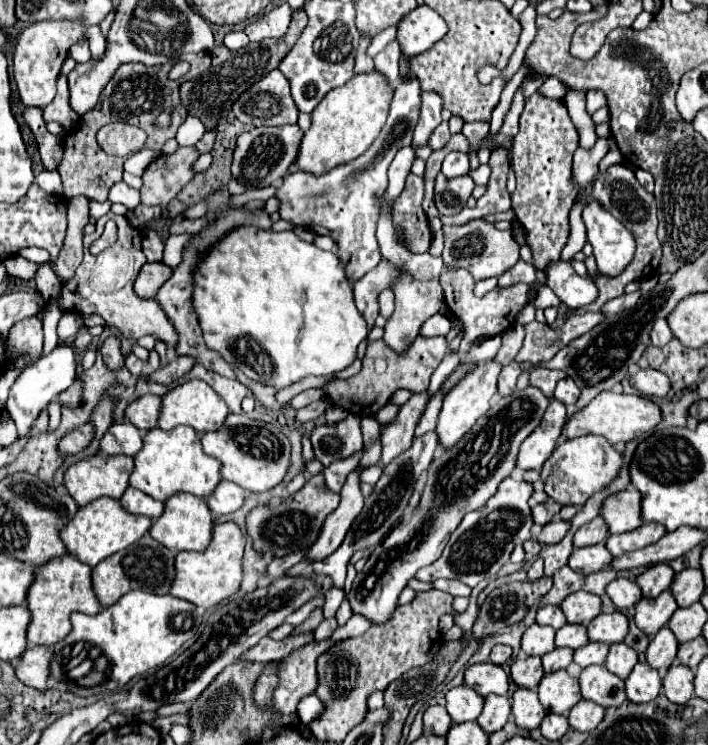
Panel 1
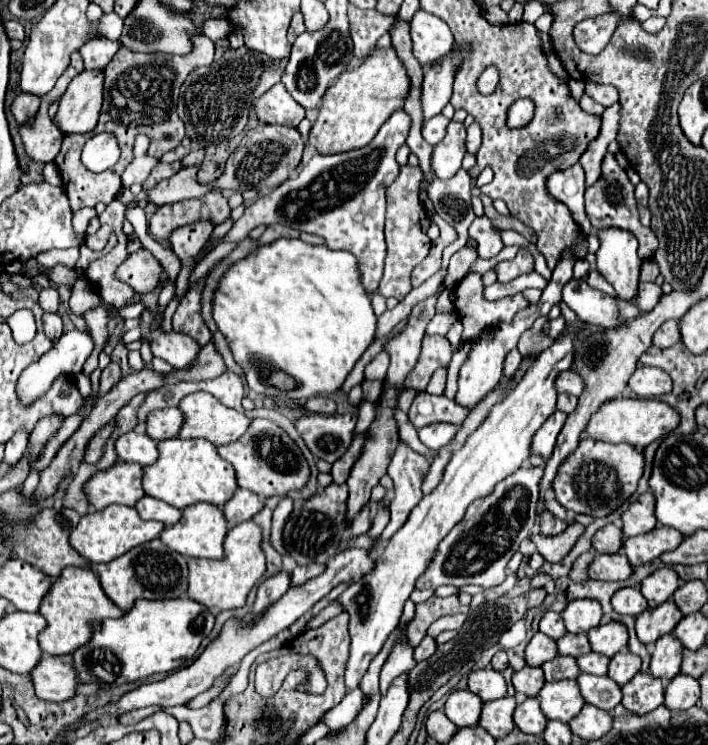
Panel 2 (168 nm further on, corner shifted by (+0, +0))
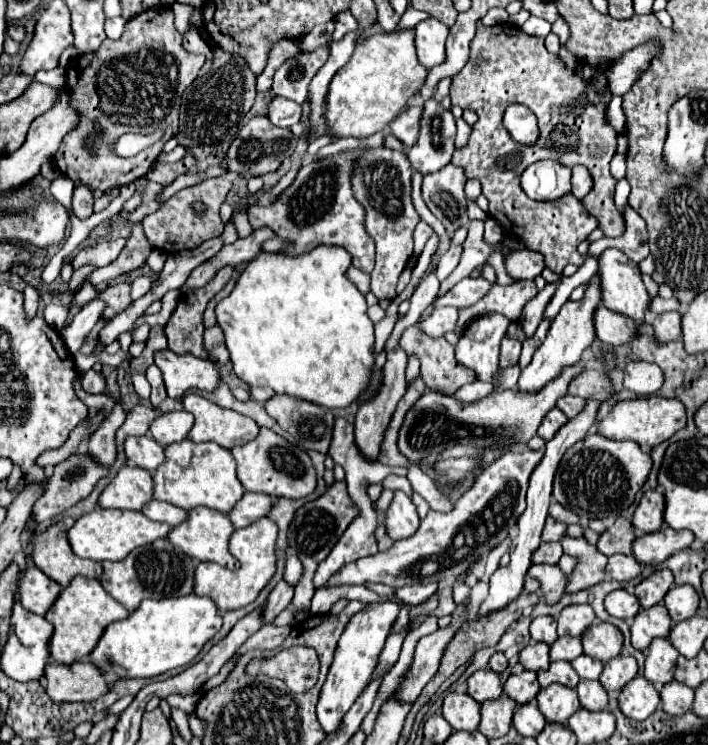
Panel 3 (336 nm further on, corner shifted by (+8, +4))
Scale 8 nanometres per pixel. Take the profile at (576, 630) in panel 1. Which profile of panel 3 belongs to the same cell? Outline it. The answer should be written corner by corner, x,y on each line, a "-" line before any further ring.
559,637
551,645
551,661
573,661
581,653
581,637

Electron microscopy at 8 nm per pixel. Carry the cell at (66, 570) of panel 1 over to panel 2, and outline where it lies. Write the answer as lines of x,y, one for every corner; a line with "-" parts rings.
89,567
63,569
63,573
51,583
51,593
43,597
43,605
39,607
39,613
47,621
47,629
39,633
41,651
47,655
69,655
77,647
85,645
91,639
89,621
123,615
123,611
117,605
113,605
113,601
103,593
95,571

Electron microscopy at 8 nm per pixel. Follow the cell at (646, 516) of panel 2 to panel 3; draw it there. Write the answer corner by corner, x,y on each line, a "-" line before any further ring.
653,489
643,493
639,507
633,515
633,527
637,535
655,533
663,527
663,491

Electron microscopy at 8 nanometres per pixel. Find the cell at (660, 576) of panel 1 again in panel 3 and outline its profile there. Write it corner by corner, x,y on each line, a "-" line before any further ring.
661,569
649,575
647,579
643,579
635,587
635,595
641,601
641,607
647,609
647,607
661,603
665,593
671,589
671,585
673,585
673,573
669,569

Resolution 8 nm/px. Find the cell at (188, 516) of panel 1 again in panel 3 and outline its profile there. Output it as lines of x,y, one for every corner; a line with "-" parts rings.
193,509
189,513
189,519
175,527
167,539
175,547
183,549
183,553
187,553
189,557
195,557
199,561
211,561
229,569
239,569
239,561
229,553
229,537
233,531
235,527
225,513
215,513
213,509

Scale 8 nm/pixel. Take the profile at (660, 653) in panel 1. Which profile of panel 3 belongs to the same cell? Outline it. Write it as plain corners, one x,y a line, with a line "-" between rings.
655,639
649,645
649,653
645,659
645,679
651,683
669,683
673,681
675,665
677,665
677,649
669,643
669,639

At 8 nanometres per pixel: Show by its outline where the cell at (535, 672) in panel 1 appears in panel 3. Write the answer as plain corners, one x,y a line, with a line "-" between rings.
523,671
521,675
511,675
503,685
503,691
519,705
533,701
539,689
541,687
537,683
537,673
531,673
531,671

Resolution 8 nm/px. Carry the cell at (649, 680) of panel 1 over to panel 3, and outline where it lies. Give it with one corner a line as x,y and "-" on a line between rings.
637,675
635,681
629,681
619,693
619,707
623,715
635,721
647,719
655,711
659,701
661,699
653,683
645,681
645,677
641,675

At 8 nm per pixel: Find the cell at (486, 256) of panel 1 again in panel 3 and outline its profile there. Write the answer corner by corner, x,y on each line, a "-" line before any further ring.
519,249
505,259
505,267
515,281
521,281
521,279
535,279
537,275
541,275
545,263
543,263
543,255
529,249

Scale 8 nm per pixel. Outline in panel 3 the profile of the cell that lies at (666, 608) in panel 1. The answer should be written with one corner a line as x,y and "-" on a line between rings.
655,605
651,609
641,609
631,625
631,645
645,651
655,637
667,637
671,631
671,617
665,605

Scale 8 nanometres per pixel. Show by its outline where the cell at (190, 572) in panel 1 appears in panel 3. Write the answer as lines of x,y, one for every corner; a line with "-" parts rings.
263,517
255,525
249,525
247,529
235,529
231,535
231,553
239,559
241,569
229,571
227,567
219,567
215,563
199,563
195,571
195,593
207,595
219,605
221,613
247,607
257,599
257,595
265,589
265,585
271,581
277,569
277,555
275,555
275,543
277,543
277,525

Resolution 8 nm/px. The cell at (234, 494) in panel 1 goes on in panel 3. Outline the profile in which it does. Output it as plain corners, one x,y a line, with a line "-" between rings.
245,493
243,499
235,505
235,509
229,513
229,519
233,521
235,529
243,529
251,523
255,523
261,517
267,517
271,507
275,503
275,497
265,493

